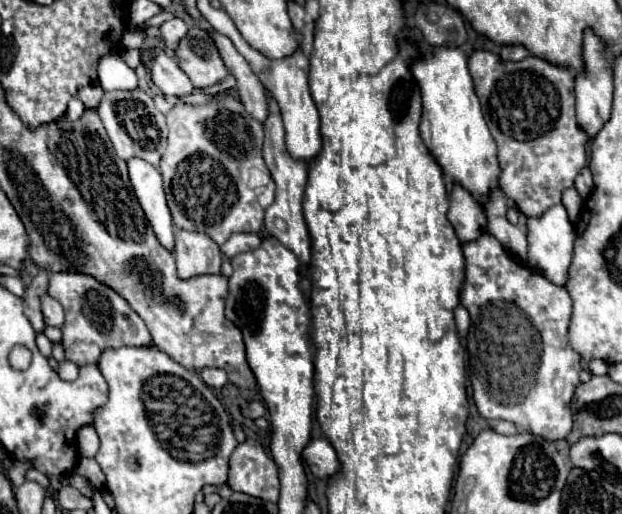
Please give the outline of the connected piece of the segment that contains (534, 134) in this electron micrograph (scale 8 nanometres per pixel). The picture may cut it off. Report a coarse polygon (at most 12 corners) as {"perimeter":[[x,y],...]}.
{"perimeter":[[476,49],[500,189],[528,217],[586,165],[572,67]]}

